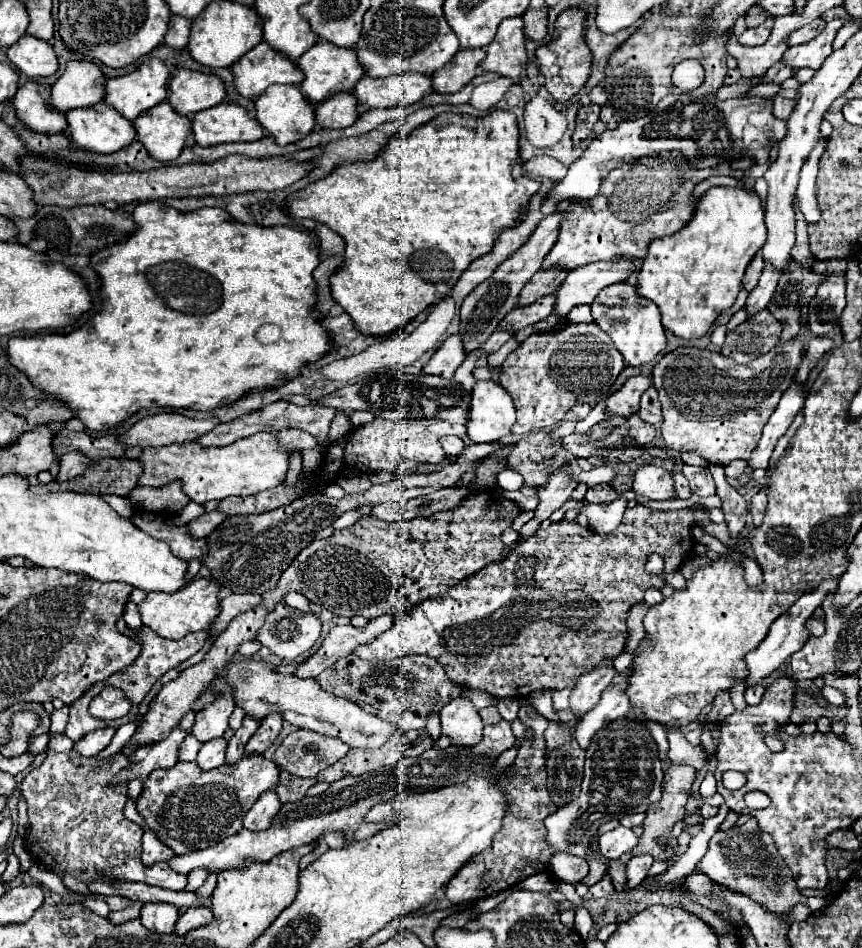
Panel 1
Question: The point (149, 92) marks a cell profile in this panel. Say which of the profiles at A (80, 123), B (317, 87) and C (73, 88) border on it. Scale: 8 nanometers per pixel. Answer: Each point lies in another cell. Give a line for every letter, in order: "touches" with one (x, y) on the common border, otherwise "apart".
A: touches (117, 111)
B: apart
C: touches (105, 90)

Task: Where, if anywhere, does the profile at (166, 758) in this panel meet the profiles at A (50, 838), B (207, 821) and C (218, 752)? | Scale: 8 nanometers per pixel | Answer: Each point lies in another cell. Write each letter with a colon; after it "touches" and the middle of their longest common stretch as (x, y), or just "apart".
A: touches (117, 773)
B: touches (158, 769)
C: apart

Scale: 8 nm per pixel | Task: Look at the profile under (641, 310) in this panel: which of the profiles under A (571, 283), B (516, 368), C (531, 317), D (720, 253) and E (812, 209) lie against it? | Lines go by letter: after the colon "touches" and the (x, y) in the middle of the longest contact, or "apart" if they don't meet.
A: touches (606, 287)
B: touches (611, 341)
C: apart
D: touches (653, 303)
E: apart

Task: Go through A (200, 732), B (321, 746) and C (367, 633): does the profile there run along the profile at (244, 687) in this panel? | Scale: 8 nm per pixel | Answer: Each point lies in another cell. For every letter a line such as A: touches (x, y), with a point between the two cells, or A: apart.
A: touches (231, 700)
B: touches (326, 736)
C: touches (302, 677)

